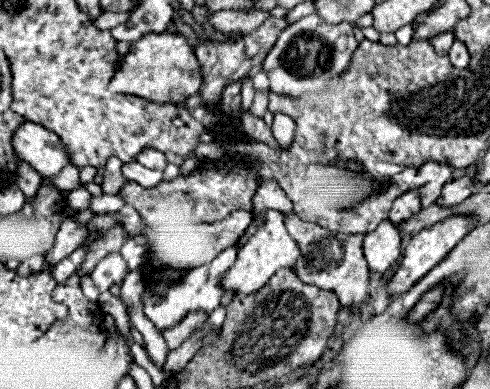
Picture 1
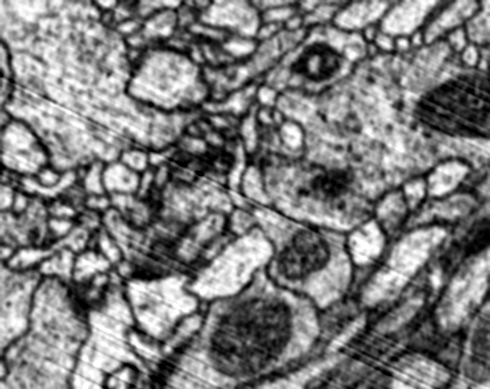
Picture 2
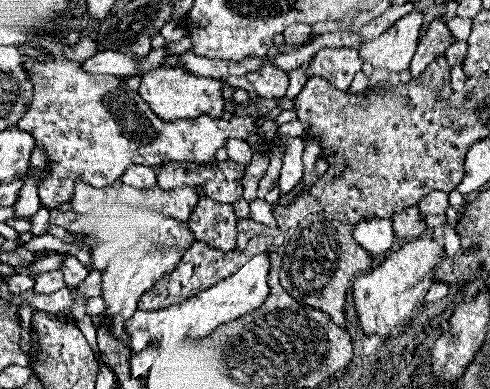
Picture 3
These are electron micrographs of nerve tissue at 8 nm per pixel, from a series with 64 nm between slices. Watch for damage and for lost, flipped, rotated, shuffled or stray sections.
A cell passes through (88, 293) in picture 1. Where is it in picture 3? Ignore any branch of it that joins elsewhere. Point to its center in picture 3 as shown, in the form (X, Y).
(49, 282)

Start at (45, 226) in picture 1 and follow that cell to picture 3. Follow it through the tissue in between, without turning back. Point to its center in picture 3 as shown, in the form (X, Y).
(22, 257)

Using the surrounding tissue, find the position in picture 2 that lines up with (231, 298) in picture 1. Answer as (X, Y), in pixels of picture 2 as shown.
(214, 298)

